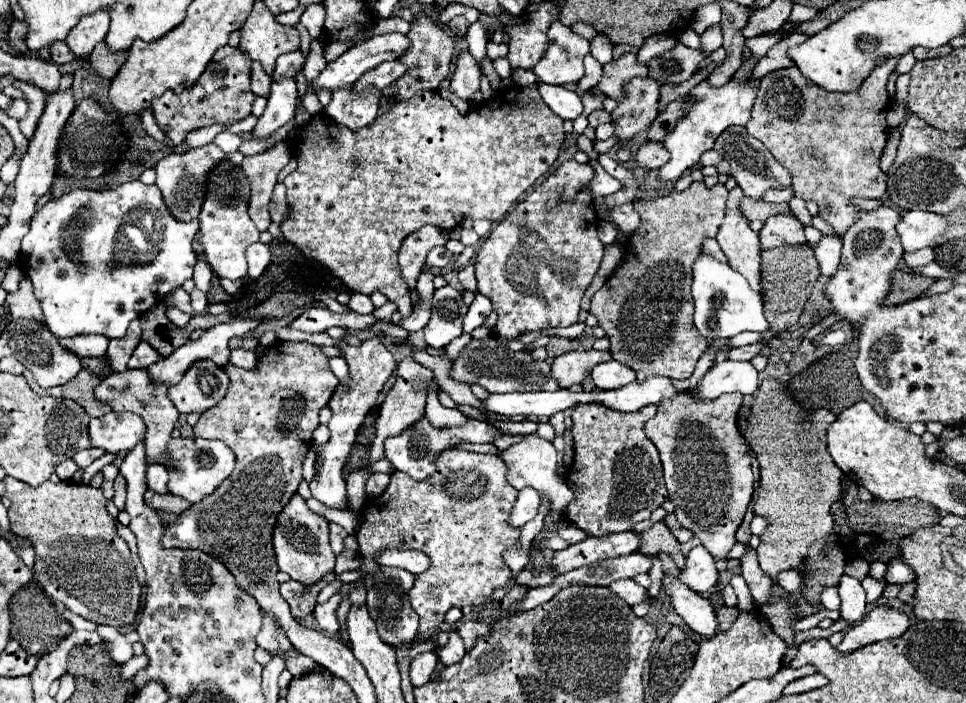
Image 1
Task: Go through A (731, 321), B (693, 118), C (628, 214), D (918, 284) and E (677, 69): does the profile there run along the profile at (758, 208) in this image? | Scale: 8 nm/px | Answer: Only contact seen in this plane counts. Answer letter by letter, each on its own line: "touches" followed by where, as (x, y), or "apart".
A: apart
B: apart
C: apart
D: apart
E: apart

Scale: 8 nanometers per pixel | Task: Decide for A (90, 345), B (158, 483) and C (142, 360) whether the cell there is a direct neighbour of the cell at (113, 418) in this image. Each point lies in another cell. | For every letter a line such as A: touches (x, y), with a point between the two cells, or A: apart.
A: apart
B: apart
C: apart

